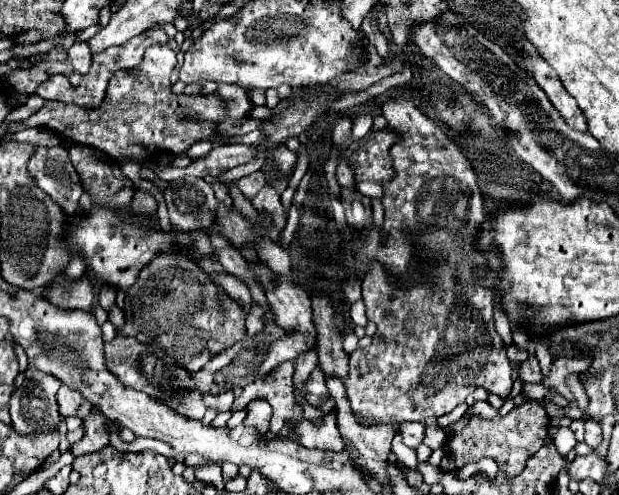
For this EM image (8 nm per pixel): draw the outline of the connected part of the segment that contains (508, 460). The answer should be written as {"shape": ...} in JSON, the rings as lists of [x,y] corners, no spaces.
{"shape":[[[529,400],[521,406],[515,406],[505,416],[495,416],[491,420],[473,416],[463,430],[453,432],[447,438],[447,450],[451,450],[451,458],[457,462],[457,468],[481,458],[493,458],[501,472],[507,472],[507,476],[519,476],[529,456],[535,454],[539,446],[543,446],[549,434],[549,422],[551,418],[547,416],[545,408],[539,402]]]}

